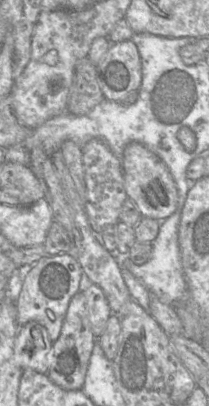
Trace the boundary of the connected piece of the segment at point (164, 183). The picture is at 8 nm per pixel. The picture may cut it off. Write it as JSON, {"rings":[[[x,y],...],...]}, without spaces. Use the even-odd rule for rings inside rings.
{"rings":[[[129,143],[122,155],[122,170],[127,198],[138,207],[142,217],[163,221],[177,209],[178,192],[174,179],[164,162],[146,146]]]}

